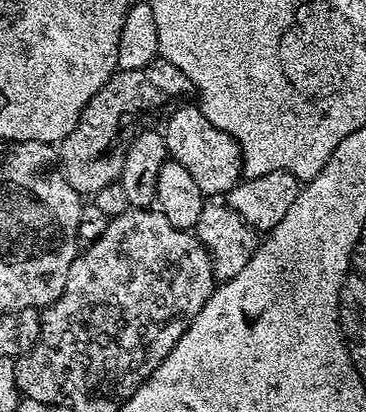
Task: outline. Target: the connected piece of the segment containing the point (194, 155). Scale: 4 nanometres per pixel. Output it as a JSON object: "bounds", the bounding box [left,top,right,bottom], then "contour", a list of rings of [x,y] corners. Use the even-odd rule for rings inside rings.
{"bounds":[161,104,243,198],"contour":[[[198,104],[182,105],[175,107],[180,109],[170,110],[172,113],[167,117],[167,126],[161,129],[170,160],[181,163],[181,167],[189,171],[189,176],[208,198],[218,198],[215,197],[218,193],[219,196],[225,195],[243,177],[243,156],[239,144],[225,135],[225,131],[213,127],[213,123],[205,119]]]}

